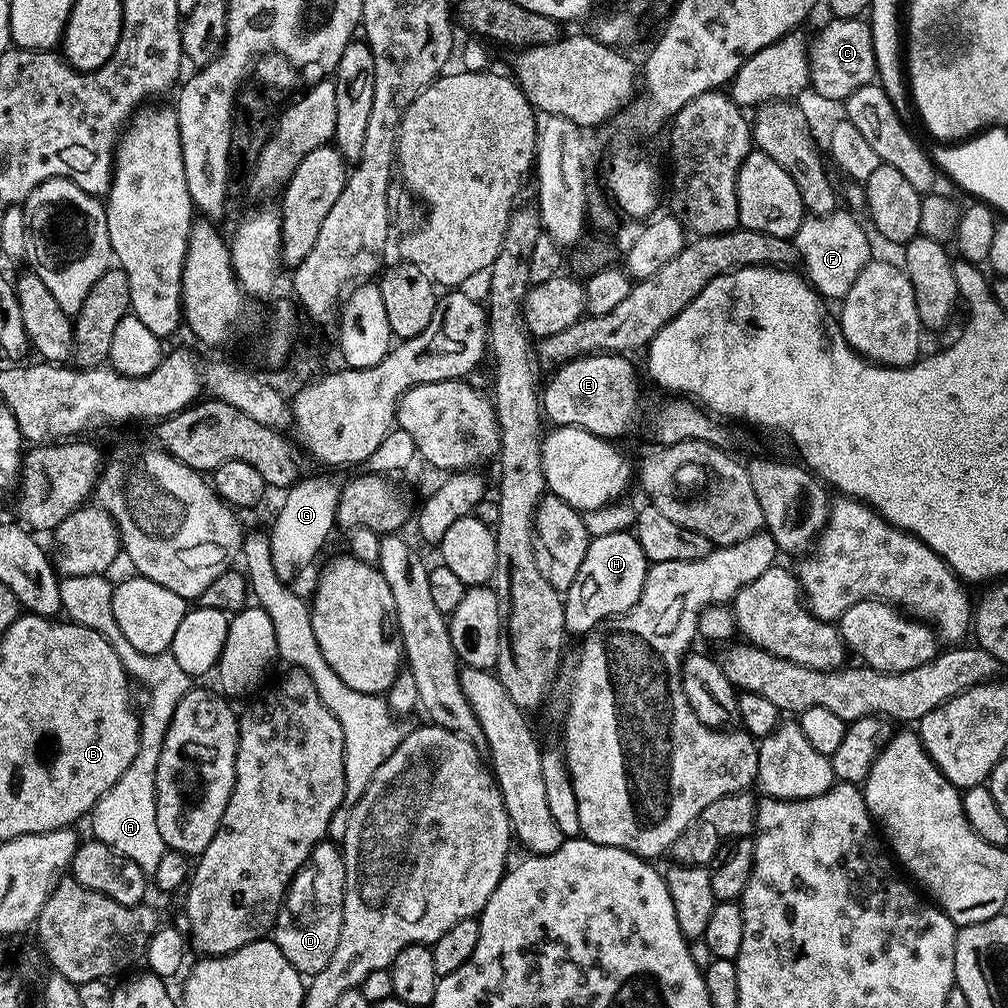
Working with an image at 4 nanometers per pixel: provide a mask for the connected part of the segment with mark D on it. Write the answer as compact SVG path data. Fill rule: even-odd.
M327 838L321 840L312 851L311 868L312 897L308 900L308 908L298 909L285 924L277 923L270 933L271 939L276 941L278 950L286 954L290 966L294 966L308 978L326 970L330 958L334 958L334 950L338 946L338 934L342 934L346 870L341 845Z

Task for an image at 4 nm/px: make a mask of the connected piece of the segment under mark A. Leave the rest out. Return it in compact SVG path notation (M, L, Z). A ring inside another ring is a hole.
M101 574L97 580L79 580L77 576L66 576L61 579L60 603L63 615L73 624L81 624L90 630L98 630L110 646L114 646L114 654L122 658L122 666L129 677L137 685L140 684L148 691L148 705L143 705L140 712L140 745L138 754L130 766L126 766L126 774L102 794L95 808L90 813L92 820L91 835L106 846L118 850L130 862L138 862L145 874L155 873L159 860L162 858L165 846L162 836L158 834L156 825L156 771L158 758L162 750L162 742L166 738L166 730L174 718L174 710L178 710L178 702L194 686L193 677L188 676L172 653L164 651L158 654L140 653L133 643L119 629L114 618L114 606L111 605L113 581Z

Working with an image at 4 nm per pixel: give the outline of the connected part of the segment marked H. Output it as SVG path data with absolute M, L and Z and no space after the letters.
M631 531L591 537L586 558L582 558L582 566L578 566L578 578L574 578L567 592L563 593L565 633L569 637L583 637L605 620L630 611L642 594L649 567L642 546Z

